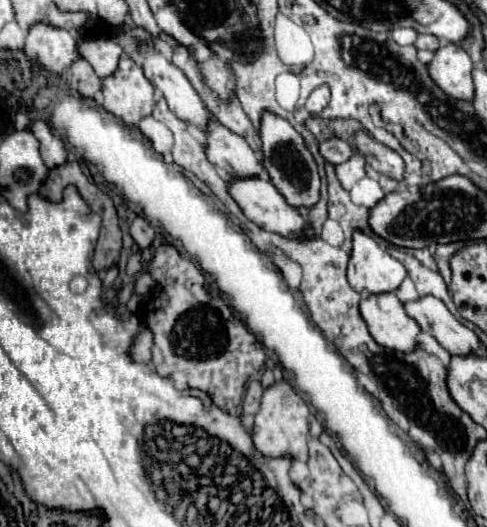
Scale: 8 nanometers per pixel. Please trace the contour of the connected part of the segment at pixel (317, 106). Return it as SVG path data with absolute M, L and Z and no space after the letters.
M322 85L322 87L318 87L318 89L314 89L314 91L310 93L304 109L306 109L310 115L318 115L318 113L322 113L322 109L328 105L328 101L330 101L330 89L328 89L326 85Z

